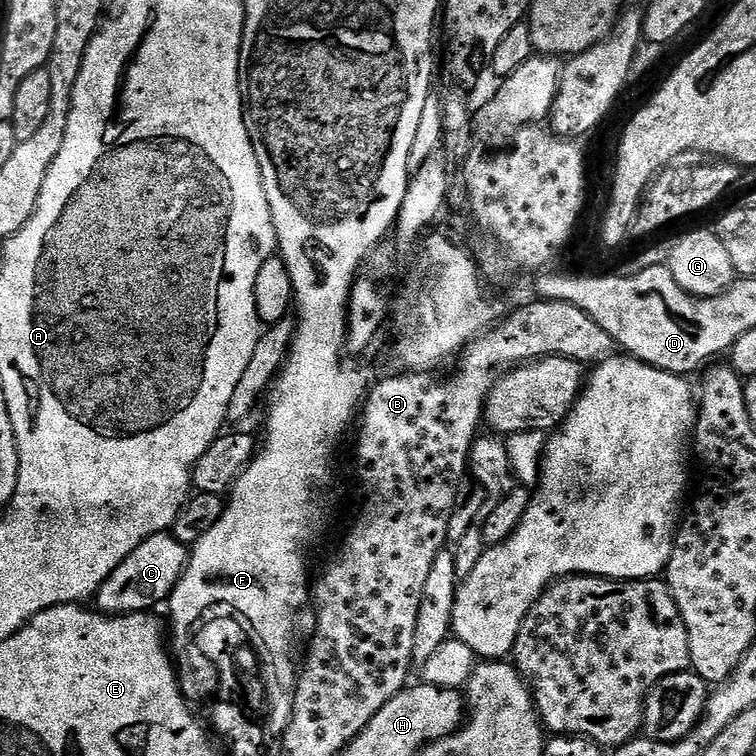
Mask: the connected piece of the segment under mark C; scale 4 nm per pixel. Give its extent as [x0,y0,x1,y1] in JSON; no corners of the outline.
[94,531,189,614]

